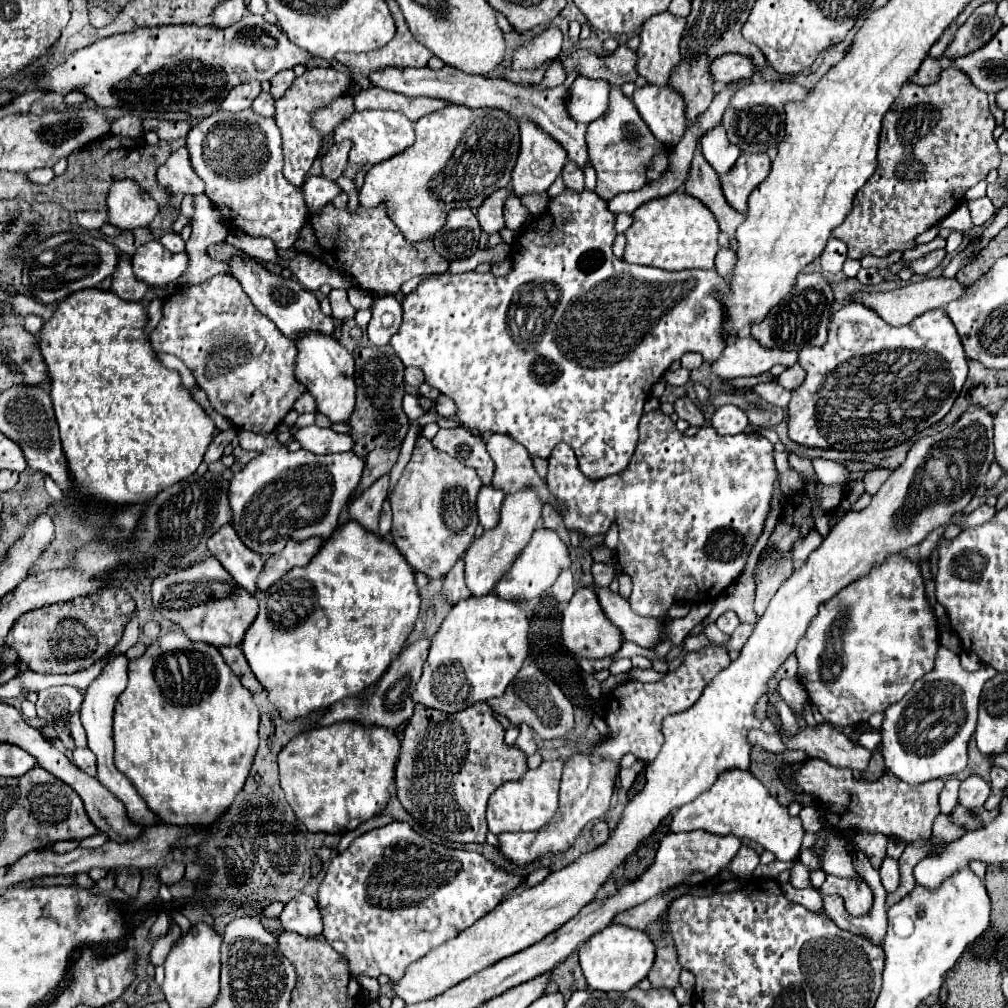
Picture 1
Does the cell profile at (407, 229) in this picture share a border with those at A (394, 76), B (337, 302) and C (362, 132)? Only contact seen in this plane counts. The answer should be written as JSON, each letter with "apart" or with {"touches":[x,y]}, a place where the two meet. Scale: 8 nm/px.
{"A":{"touches":[486,107]},"B":"apart","C":{"touches":[400,151]}}

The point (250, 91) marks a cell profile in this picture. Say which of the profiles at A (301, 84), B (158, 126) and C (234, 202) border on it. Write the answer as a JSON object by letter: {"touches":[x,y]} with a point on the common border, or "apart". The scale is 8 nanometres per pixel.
{"A":"apart","B":"apart","C":{"touches":[235,112]}}

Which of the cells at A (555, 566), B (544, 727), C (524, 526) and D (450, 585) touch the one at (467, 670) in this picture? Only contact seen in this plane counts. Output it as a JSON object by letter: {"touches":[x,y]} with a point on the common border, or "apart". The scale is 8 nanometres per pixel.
{"A":{"touches":[506,599]},"B":{"touches":[507,686]},"C":{"touches":[482,595]},"D":{"touches":[461,600]}}

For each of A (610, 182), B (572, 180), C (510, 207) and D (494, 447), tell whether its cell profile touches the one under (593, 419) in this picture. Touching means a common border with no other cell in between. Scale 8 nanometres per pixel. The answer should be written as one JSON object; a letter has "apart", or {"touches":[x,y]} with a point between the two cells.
{"A":{"touches":[600,196]},"B":{"touches":[575,190]},"C":{"touches":[524,225]},"D":{"touches":[513,439]}}

